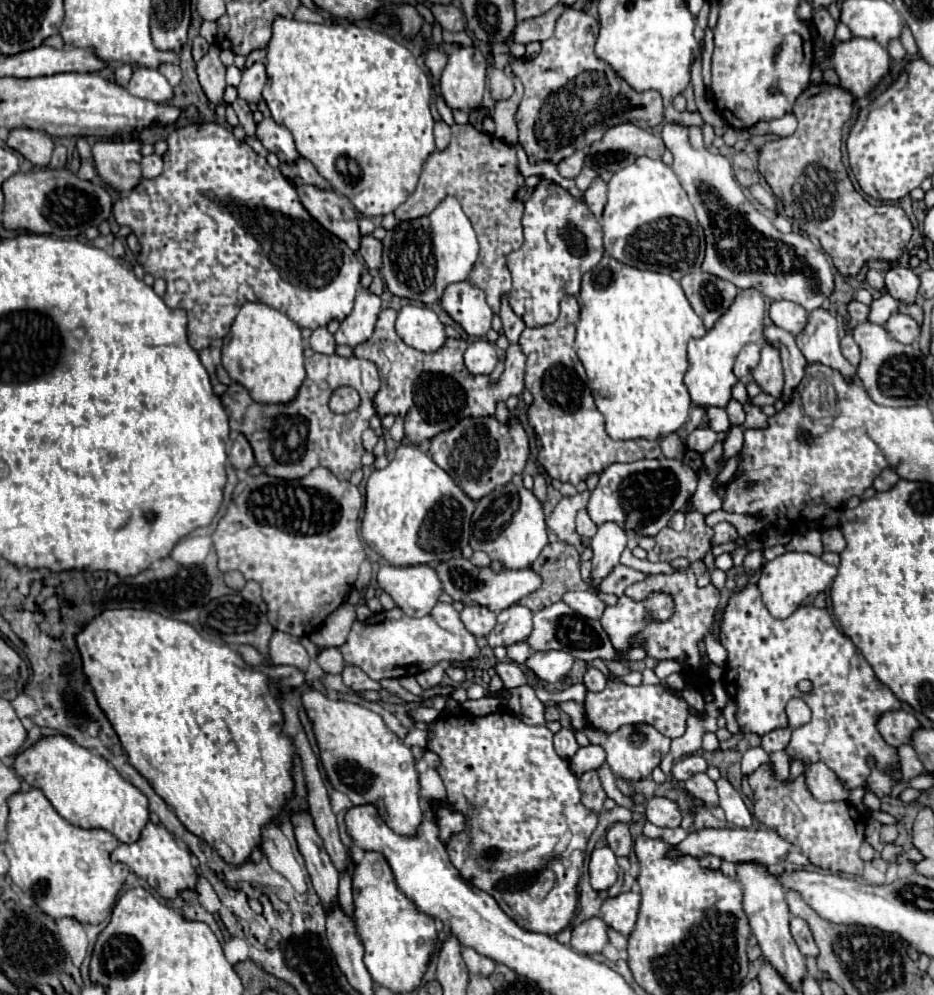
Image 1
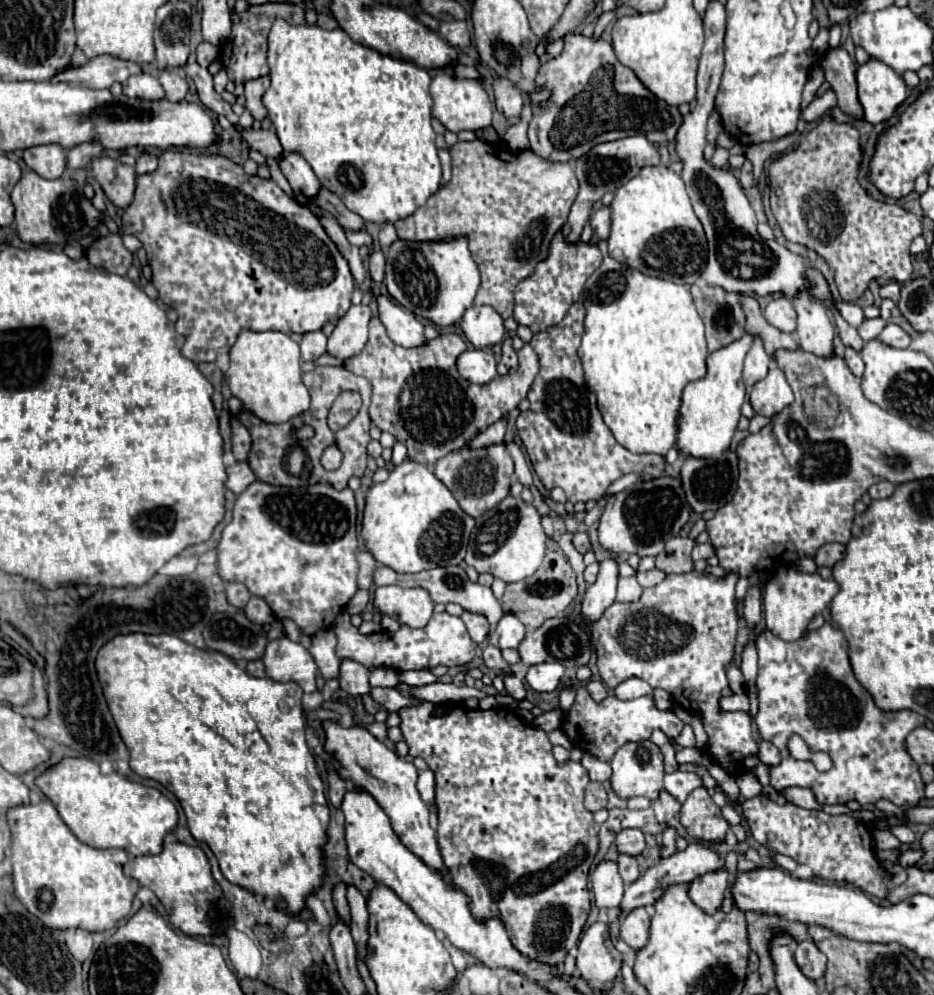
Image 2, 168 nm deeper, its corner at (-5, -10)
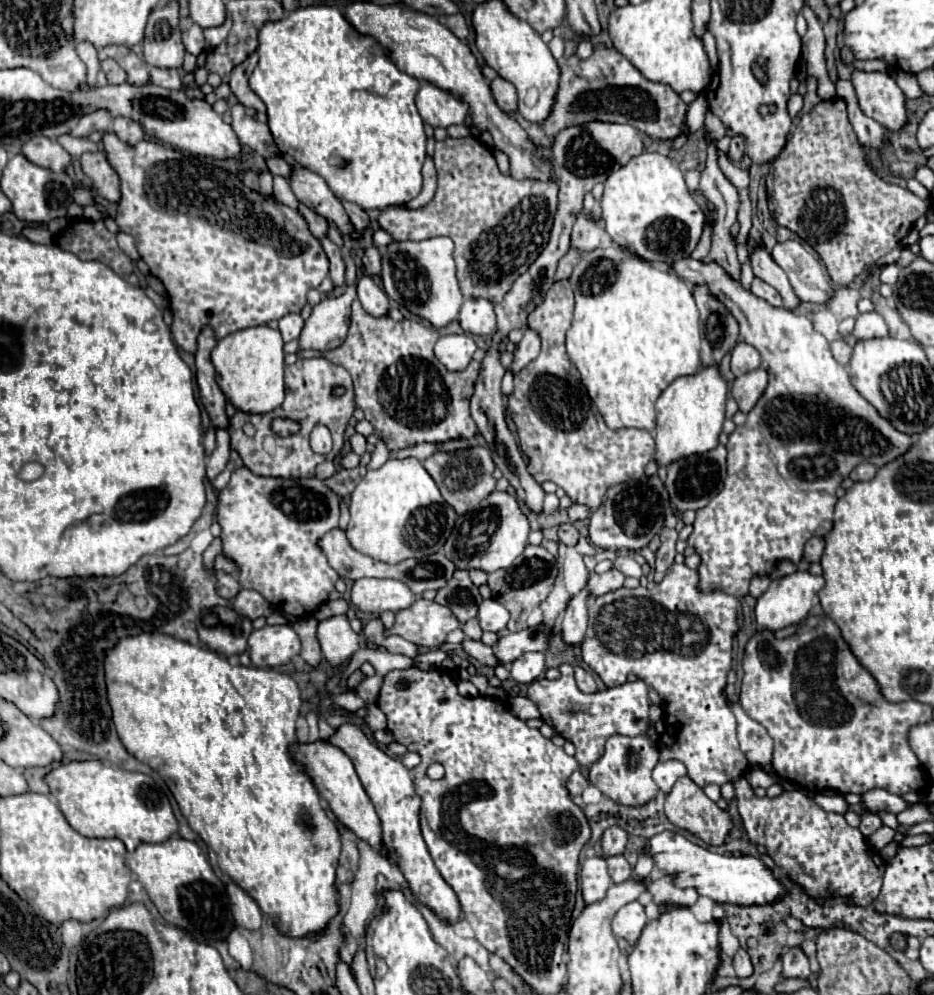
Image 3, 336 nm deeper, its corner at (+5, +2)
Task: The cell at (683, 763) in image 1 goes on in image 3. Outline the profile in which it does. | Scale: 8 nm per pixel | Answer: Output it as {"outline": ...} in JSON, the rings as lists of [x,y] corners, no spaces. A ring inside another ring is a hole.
{"outline":[[[664,761],[664,763],[658,763],[654,769],[654,781],[666,795],[670,793],[676,779],[682,775],[686,775],[686,767],[680,761]]]}

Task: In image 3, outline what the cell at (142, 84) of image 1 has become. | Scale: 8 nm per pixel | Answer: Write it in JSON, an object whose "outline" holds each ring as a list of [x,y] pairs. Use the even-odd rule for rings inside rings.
{"outline":[[[104,59],[100,61],[100,69],[104,71],[104,75],[108,77],[110,85],[120,85],[126,83],[126,73],[120,69],[120,65],[114,59]]]}

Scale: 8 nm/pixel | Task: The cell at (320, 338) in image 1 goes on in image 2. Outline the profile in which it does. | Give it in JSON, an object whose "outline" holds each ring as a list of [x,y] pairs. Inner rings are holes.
{"outline":[[[312,331],[312,333],[304,333],[302,335],[302,343],[300,343],[300,351],[302,351],[302,361],[316,361],[318,357],[326,355],[326,343],[328,337],[322,331]]]}

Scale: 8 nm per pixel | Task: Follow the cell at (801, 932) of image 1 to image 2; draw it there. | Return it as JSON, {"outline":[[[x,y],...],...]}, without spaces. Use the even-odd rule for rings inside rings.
{"outline":[[[810,939],[796,943],[794,959],[796,959],[798,967],[802,969],[802,973],[810,979],[818,979],[826,971],[826,955]]]}

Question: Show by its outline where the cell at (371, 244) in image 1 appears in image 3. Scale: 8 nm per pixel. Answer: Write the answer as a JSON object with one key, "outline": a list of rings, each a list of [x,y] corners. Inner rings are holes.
{"outline":[[[374,245],[370,249],[366,249],[362,263],[364,263],[364,269],[366,269],[366,273],[370,277],[380,275],[380,253],[378,253],[378,249]]]}

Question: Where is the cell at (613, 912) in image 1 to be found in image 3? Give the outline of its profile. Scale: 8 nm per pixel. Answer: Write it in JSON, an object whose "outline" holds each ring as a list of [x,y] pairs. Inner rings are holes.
{"outline":[[[632,901],[616,913],[616,917],[612,919],[612,931],[616,937],[622,937],[630,945],[634,945],[646,923],[648,923],[648,917],[644,913],[644,907],[638,901]]]}

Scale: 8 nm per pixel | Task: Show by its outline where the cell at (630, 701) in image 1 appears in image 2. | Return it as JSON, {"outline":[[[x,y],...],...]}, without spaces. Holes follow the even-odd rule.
{"outline":[[[580,687],[576,691],[576,703],[562,721],[562,731],[568,735],[572,745],[578,749],[590,751],[592,755],[600,757],[602,761],[610,761],[614,757],[614,753],[628,741],[650,739],[654,729],[662,729],[668,735],[668,739],[676,739],[680,735],[682,727],[684,727],[684,723],[674,715],[674,711],[658,709],[650,695],[630,699],[630,701],[622,701],[616,695],[608,695],[604,701],[596,703],[588,695],[586,687]]]}

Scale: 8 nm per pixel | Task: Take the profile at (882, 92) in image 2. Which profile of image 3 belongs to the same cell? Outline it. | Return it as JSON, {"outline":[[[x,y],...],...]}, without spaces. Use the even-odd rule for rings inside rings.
{"outline":[[[852,73],[858,105],[864,115],[872,117],[890,131],[902,131],[908,123],[906,97],[888,73]]]}

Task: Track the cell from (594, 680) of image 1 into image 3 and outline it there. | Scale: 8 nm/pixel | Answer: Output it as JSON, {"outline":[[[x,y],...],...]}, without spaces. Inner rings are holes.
{"outline":[[[574,667],[574,677],[576,677],[576,685],[582,693],[596,693],[598,691],[598,685],[596,685],[596,679],[594,675],[584,669],[584,667]]]}

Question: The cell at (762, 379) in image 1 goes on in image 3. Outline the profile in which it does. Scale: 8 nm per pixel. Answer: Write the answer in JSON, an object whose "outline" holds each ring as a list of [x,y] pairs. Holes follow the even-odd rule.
{"outline":[[[762,367],[756,369],[756,371],[744,373],[742,377],[736,377],[732,381],[730,393],[732,393],[732,397],[738,403],[738,409],[742,413],[748,413],[756,405],[758,397],[766,389],[766,381],[768,381],[768,377],[766,377],[766,371]]]}

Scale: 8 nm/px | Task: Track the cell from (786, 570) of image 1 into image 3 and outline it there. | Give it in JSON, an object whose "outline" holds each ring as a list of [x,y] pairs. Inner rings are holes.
{"outline":[[[796,571],[788,577],[772,581],[768,591],[756,603],[756,621],[758,621],[758,625],[768,629],[768,631],[778,631],[778,629],[802,623],[806,619],[810,607],[812,607],[812,599],[816,597],[816,593],[822,587],[824,587],[824,579],[816,577],[816,575],[810,575],[808,571]]]}

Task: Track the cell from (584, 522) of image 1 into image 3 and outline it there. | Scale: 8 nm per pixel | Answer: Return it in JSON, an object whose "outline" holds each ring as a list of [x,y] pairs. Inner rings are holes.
{"outline":[[[564,523],[558,527],[558,539],[564,545],[576,545],[578,543],[578,527],[572,523]]]}

